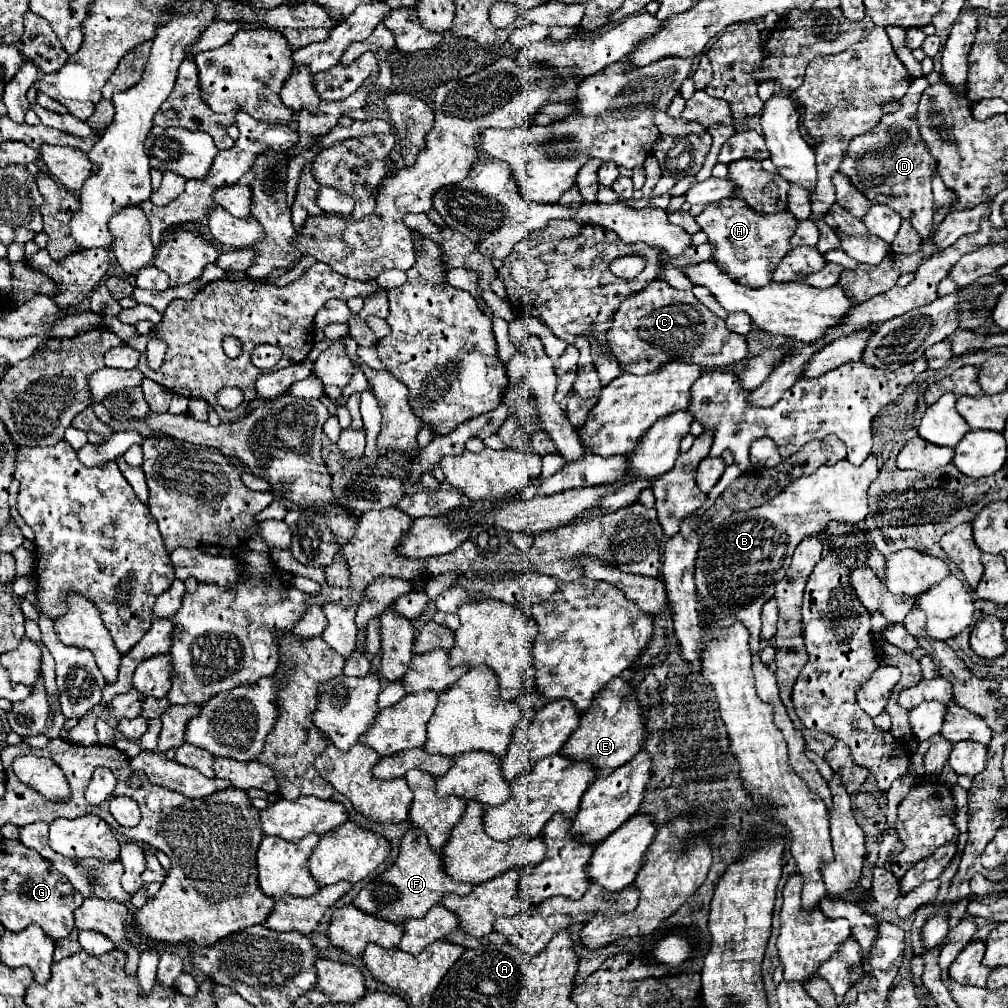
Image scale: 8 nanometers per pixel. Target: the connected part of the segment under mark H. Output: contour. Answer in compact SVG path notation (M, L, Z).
M726 197L718 203L706 205L704 211L696 215L696 221L708 235L708 243L714 247L712 261L718 263L718 267L726 271L730 279L752 289L764 287L772 281L774 267L778 267L782 257L786 257L786 253L792 249L790 237L798 227L798 219L790 211L770 215L758 213L738 197Z

